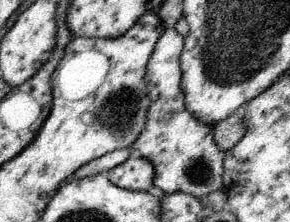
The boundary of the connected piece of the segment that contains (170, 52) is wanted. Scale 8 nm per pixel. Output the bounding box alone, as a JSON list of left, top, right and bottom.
[134,28,226,198]

